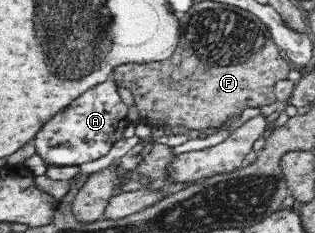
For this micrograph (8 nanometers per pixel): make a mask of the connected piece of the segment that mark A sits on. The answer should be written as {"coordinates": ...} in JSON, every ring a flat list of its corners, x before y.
{"coordinates":[[107,80,87,89,41,127,31,143,47,166,79,166,81,163,95,161,107,155,109,149,113,149,115,143,123,139,123,129,130,123,127,118,129,105,123,102,117,87,114,81]]}

